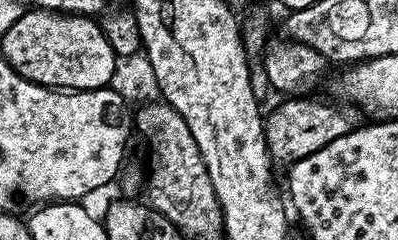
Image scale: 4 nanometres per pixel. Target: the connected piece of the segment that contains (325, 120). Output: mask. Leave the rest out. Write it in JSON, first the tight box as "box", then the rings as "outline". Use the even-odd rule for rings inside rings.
{"box":[265,95,361,163],"outline":[[[295,95],[280,101],[283,102],[265,117],[267,149],[275,163],[305,159],[313,151],[321,151],[321,147],[333,143],[333,139],[341,139],[341,135],[353,132],[361,124],[360,110],[350,103],[330,105],[327,101],[314,101],[311,95]]]}

